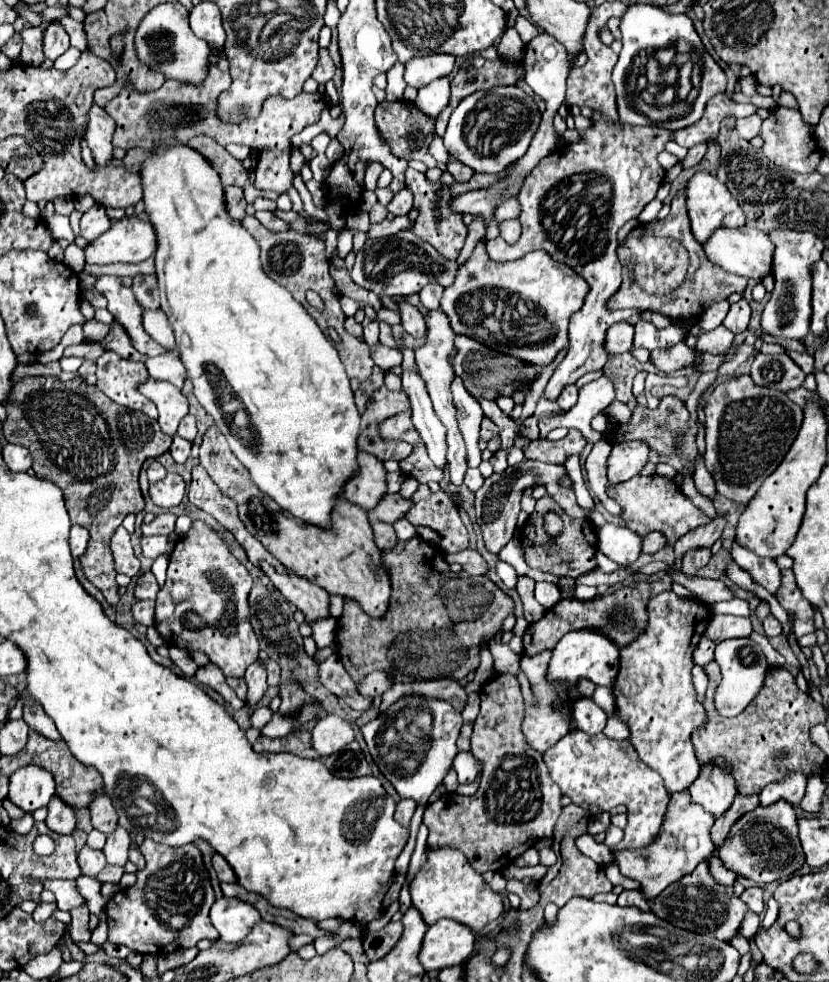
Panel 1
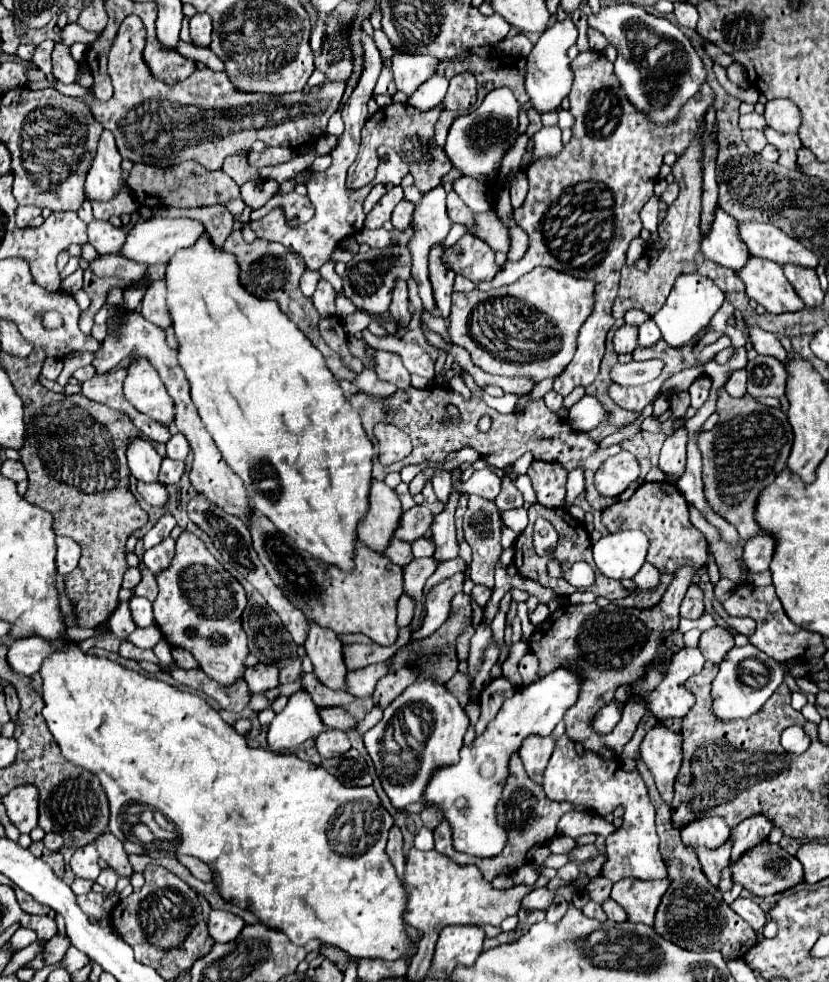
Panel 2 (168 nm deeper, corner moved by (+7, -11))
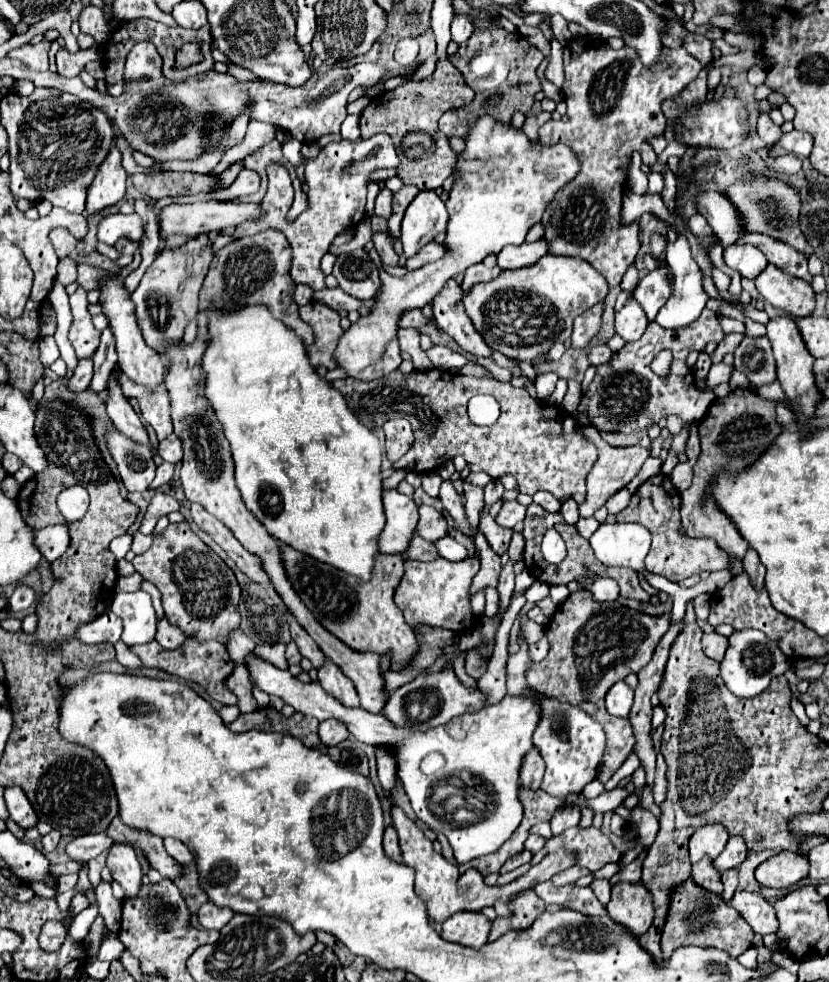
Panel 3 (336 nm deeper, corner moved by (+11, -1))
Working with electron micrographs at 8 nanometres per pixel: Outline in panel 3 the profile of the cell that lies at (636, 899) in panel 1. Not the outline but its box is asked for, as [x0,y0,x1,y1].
[590,878,612,906]

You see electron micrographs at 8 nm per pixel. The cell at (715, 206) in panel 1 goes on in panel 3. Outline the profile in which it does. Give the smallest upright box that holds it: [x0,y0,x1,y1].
[724,246,768,280]

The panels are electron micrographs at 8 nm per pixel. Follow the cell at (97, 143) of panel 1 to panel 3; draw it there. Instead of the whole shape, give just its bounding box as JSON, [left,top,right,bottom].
[86,140,128,216]

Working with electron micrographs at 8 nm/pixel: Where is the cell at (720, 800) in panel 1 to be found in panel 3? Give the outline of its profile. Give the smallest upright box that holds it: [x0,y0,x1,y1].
[690,824,728,862]

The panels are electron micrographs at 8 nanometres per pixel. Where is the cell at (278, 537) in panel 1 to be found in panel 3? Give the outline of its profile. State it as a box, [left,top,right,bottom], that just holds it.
[282,544,420,670]

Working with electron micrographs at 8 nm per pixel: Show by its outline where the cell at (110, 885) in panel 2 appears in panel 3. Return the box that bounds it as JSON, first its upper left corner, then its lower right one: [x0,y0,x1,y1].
[96,882,122,932]

